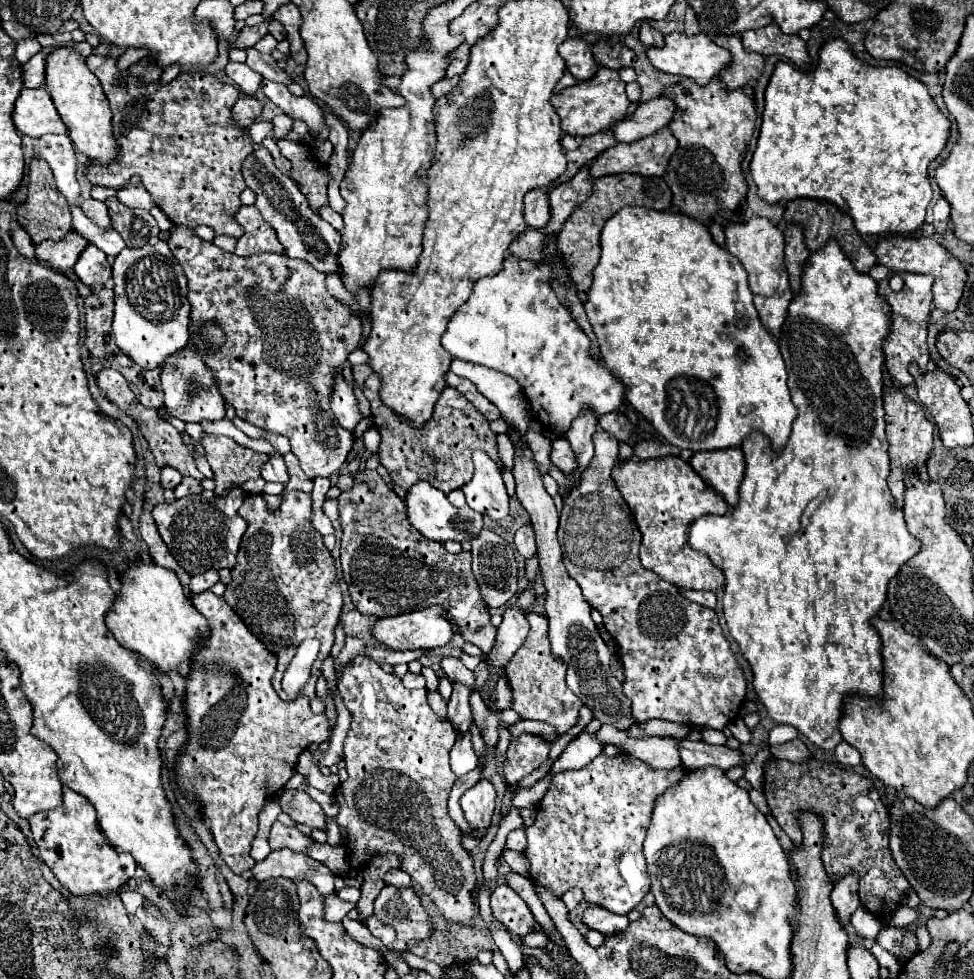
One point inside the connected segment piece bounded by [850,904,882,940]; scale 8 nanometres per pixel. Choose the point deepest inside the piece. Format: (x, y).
(867, 925)

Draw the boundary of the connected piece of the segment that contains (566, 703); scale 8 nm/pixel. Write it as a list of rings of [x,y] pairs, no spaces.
[[[528,612],[526,620],[530,624],[530,632],[522,648],[508,662],[506,678],[510,682],[516,710],[524,720],[540,720],[556,726],[560,734],[566,734],[578,720],[578,710],[582,708],[580,698],[572,694],[572,690],[564,682],[564,666],[550,654],[548,648],[548,620],[536,612]]]

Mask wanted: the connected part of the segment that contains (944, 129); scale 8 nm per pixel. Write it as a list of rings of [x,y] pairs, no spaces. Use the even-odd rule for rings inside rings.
[[[834,38],[824,42],[820,48],[820,62],[818,66],[807,71],[799,70],[788,62],[778,62],[770,82],[766,86],[766,106],[762,114],[762,126],[760,126],[760,138],[758,146],[754,150],[750,172],[758,186],[758,196],[768,202],[776,204],[780,200],[792,200],[792,198],[818,198],[818,200],[832,200],[838,208],[848,212],[854,218],[854,226],[860,234],[890,234],[890,232],[914,232],[922,226],[926,208],[932,200],[932,188],[928,182],[928,166],[934,158],[940,156],[946,142],[950,138],[950,120],[938,110],[936,102],[928,94],[928,88],[916,80],[914,76],[906,74],[898,66],[872,66],[856,58],[850,50],[850,46],[842,38]]]

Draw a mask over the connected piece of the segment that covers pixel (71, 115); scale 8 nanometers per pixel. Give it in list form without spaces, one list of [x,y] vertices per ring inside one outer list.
[[[74,46],[58,48],[46,56],[46,88],[62,122],[68,128],[68,136],[74,146],[90,160],[96,158],[100,164],[110,164],[118,152],[116,140],[112,136],[110,106],[98,78],[90,72],[86,60],[76,52]]]

